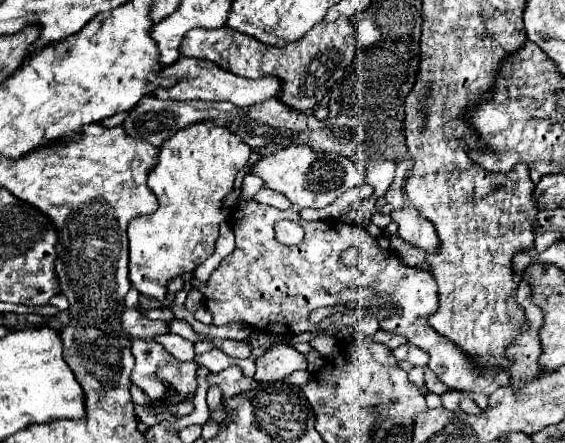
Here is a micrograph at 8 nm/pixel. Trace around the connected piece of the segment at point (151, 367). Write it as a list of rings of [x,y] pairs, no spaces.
[[[137,338],[133,340],[133,356],[135,356],[135,368],[131,372],[131,382],[143,390],[143,394],[153,404],[163,404],[173,398],[173,394],[179,398],[179,402],[185,402],[189,394],[197,392],[197,362],[179,362],[175,360],[159,342],[153,338]]]

